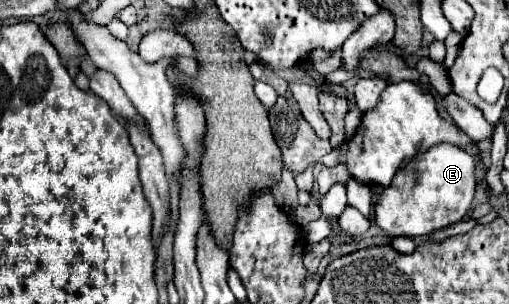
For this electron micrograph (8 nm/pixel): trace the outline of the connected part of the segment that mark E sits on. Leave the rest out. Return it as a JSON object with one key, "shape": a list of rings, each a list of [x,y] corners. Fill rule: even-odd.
{"shape":[[[439,143],[415,155],[395,173],[389,187],[379,195],[375,203],[375,223],[393,237],[421,237],[461,221],[475,195],[477,163],[477,157],[451,143]]]}

